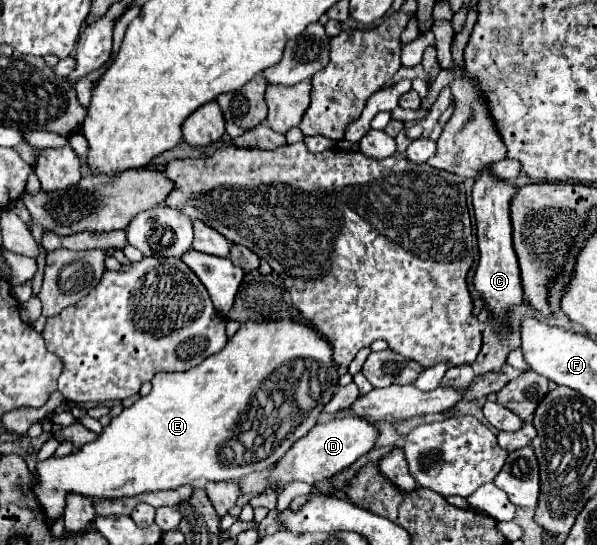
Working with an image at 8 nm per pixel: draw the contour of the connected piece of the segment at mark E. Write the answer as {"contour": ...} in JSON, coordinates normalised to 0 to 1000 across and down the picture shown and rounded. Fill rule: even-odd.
{"contour":[[[459,587],[449,594],[412,591],[369,650],[345,657],[335,672],[315,683],[265,683],[255,697],[255,719],[188,767],[161,811],[147,811],[114,837],[87,837],[60,851],[64,884],[50,895],[74,939],[77,961],[87,965],[107,947],[114,906],[188,921],[261,899],[291,899],[315,884],[328,888],[332,881],[399,881],[425,862],[456,859],[496,807],[519,793],[529,778],[529,756],[509,767],[499,789],[476,796],[472,815],[466,815],[472,826],[456,826],[439,848],[409,855],[372,848],[369,818],[399,796],[395,778],[412,760],[419,730],[456,683],[499,657],[536,664],[543,653],[556,653],[553,631],[513,594],[492,587]]]}

